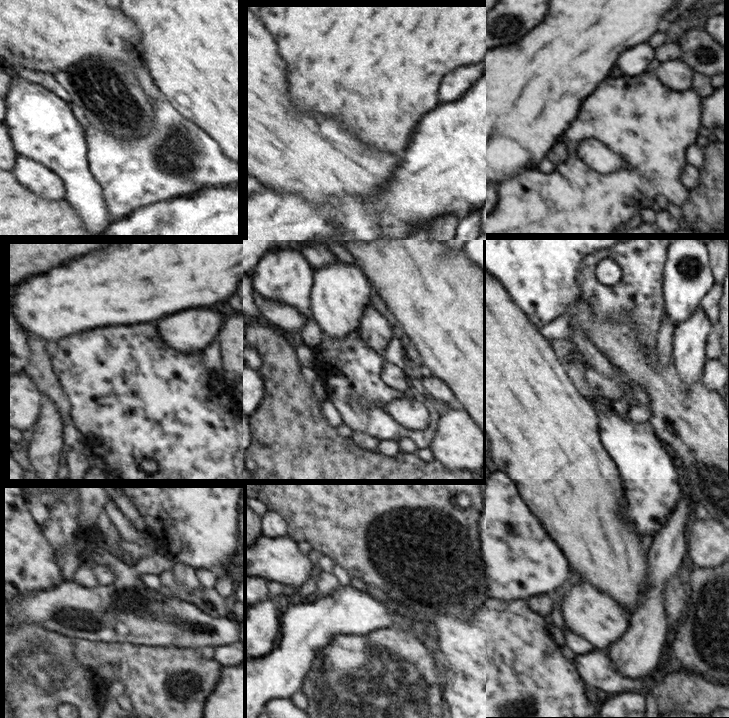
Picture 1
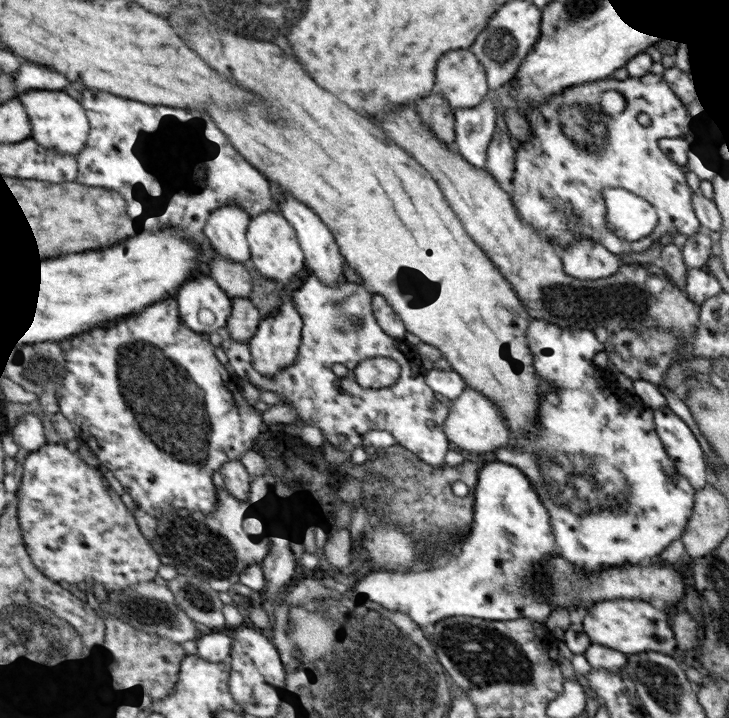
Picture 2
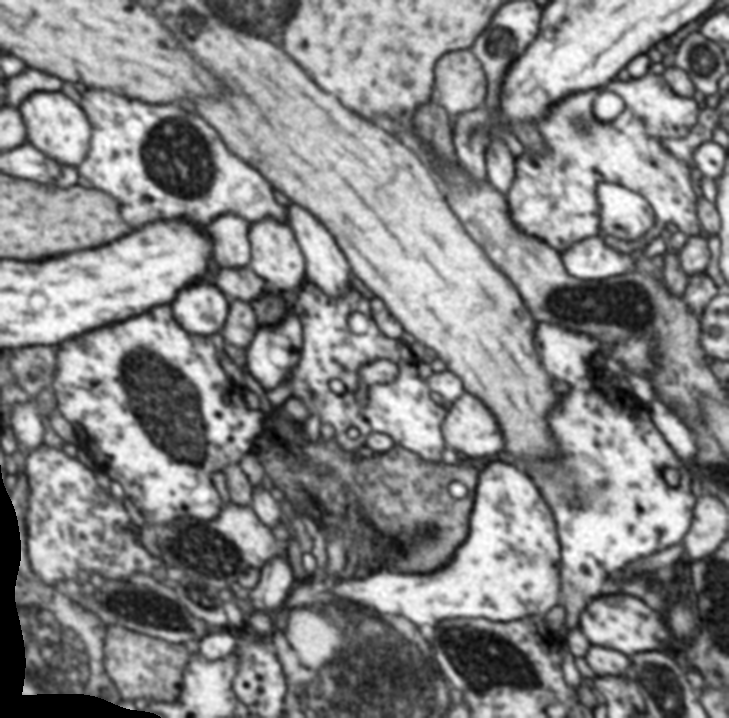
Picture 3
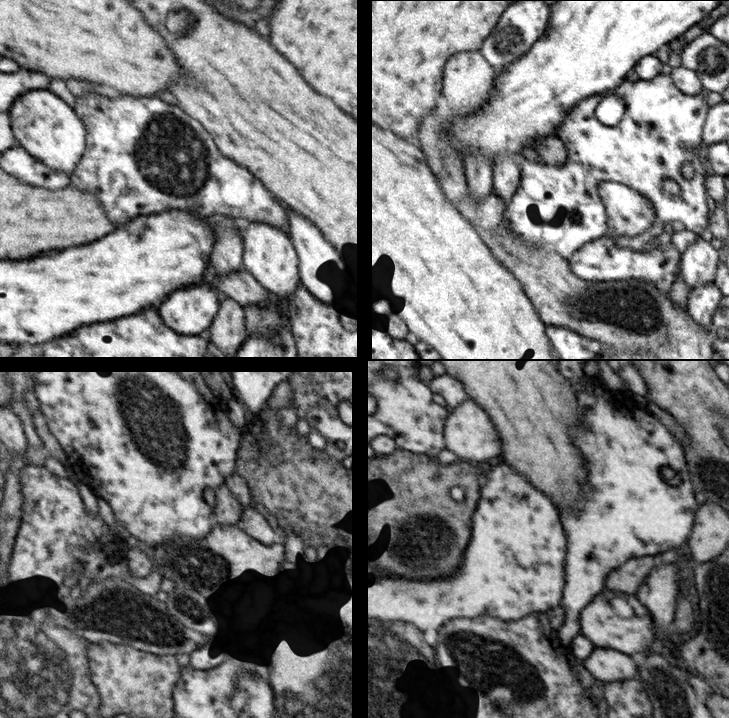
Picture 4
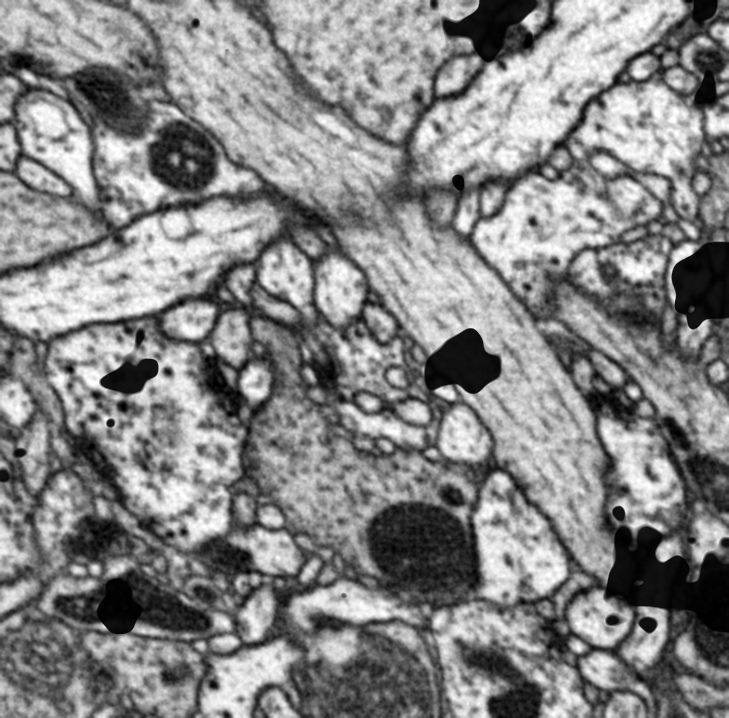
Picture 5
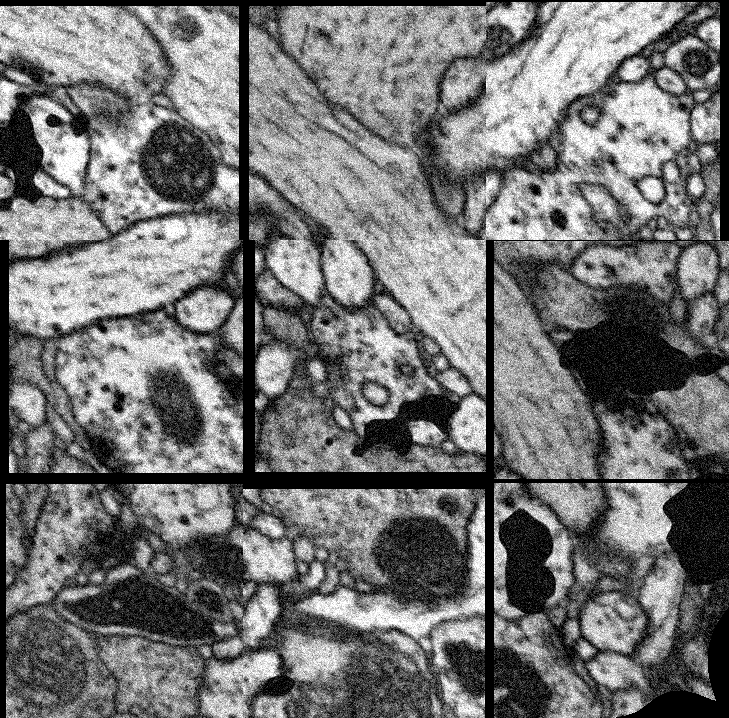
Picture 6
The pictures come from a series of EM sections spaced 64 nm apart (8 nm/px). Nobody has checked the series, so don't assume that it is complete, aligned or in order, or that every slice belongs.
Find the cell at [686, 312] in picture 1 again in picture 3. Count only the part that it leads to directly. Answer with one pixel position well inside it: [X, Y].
[694, 258]

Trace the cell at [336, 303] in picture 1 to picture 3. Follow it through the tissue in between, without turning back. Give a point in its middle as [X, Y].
[327, 266]

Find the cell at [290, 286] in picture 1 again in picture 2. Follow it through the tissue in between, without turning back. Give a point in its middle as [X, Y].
[275, 251]

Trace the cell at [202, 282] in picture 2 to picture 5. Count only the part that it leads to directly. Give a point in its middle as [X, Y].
[195, 321]

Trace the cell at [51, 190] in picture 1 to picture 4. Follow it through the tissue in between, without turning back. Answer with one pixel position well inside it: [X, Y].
[22, 165]

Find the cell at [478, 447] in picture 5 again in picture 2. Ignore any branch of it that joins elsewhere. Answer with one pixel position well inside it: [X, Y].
[474, 423]

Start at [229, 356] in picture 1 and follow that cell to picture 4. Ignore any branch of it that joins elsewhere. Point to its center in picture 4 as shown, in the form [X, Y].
[229, 333]

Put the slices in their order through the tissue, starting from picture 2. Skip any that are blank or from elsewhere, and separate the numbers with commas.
2, 3, 4, 6, 5, 1

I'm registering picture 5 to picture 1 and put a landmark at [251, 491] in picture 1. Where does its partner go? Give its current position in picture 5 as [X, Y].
[248, 485]

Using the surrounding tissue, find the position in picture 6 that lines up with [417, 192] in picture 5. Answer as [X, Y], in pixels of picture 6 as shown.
[423, 197]

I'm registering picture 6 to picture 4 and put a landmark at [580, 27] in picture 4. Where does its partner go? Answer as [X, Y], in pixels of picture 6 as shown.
[563, 28]

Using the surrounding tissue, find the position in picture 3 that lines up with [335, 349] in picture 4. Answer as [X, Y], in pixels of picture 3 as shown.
[343, 351]

